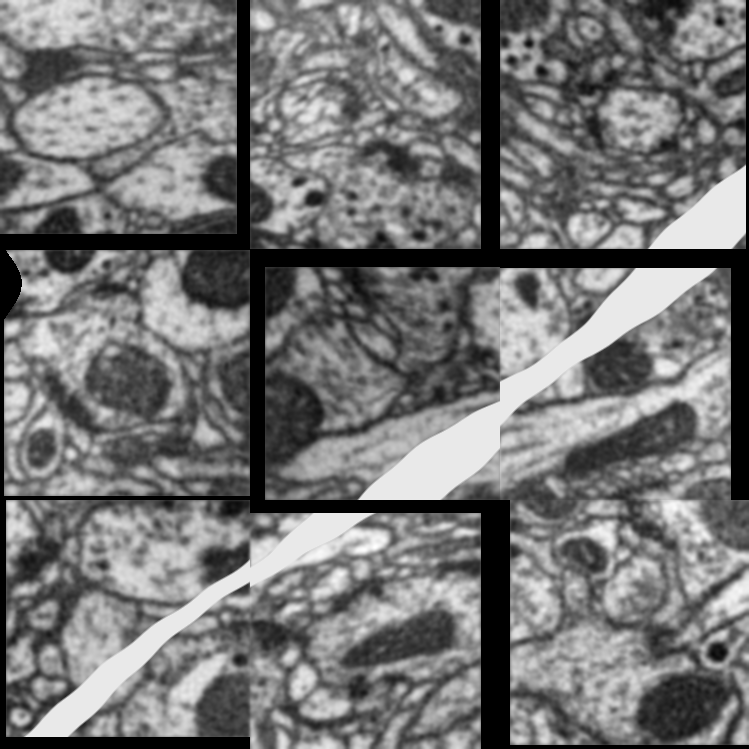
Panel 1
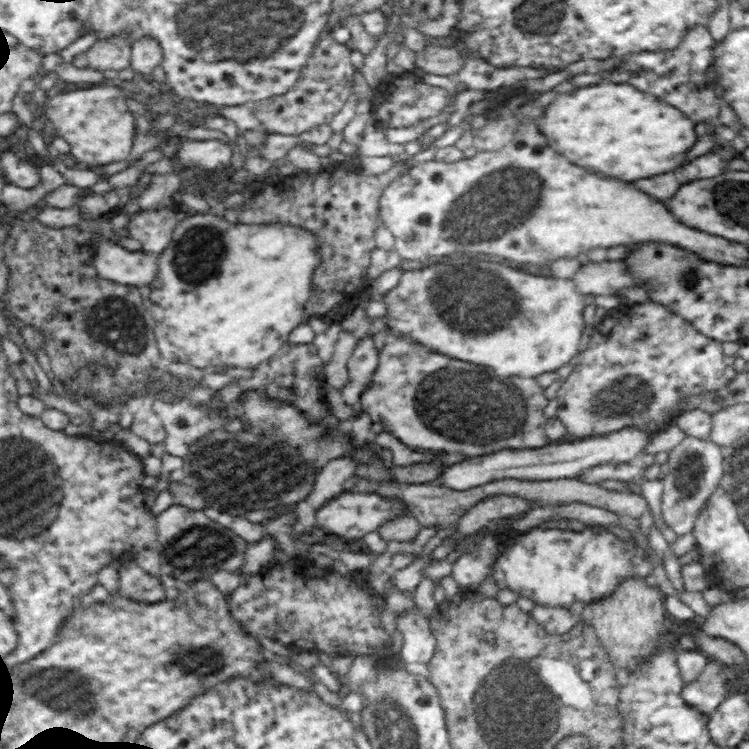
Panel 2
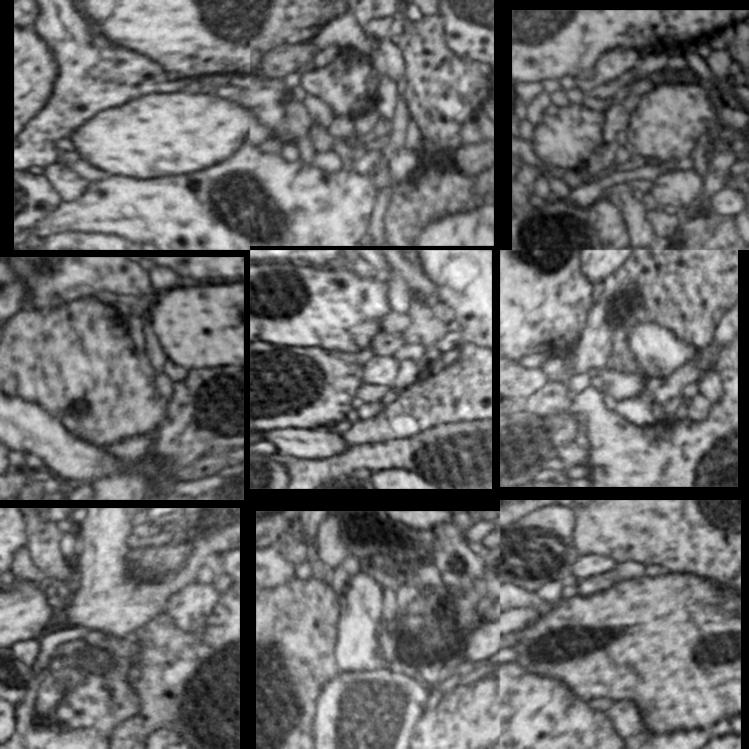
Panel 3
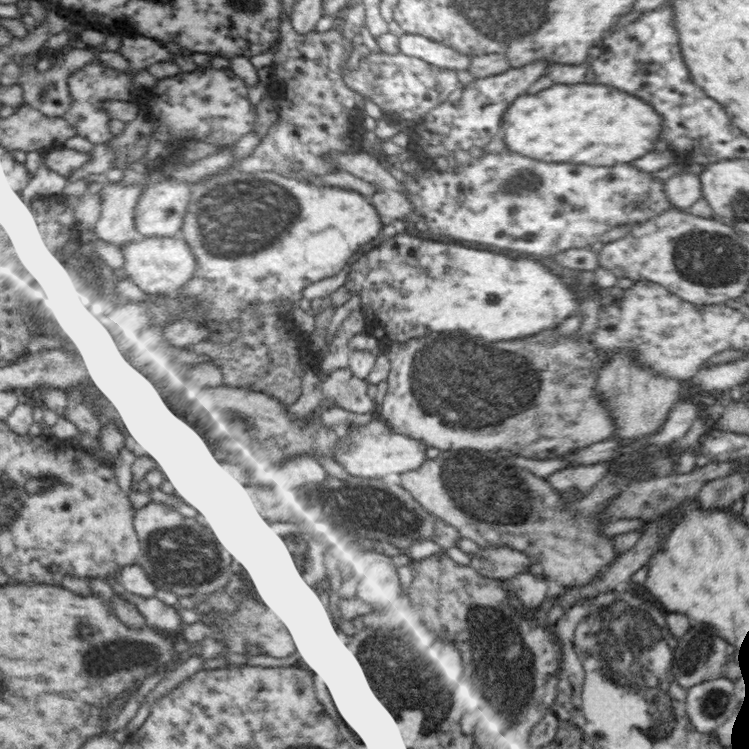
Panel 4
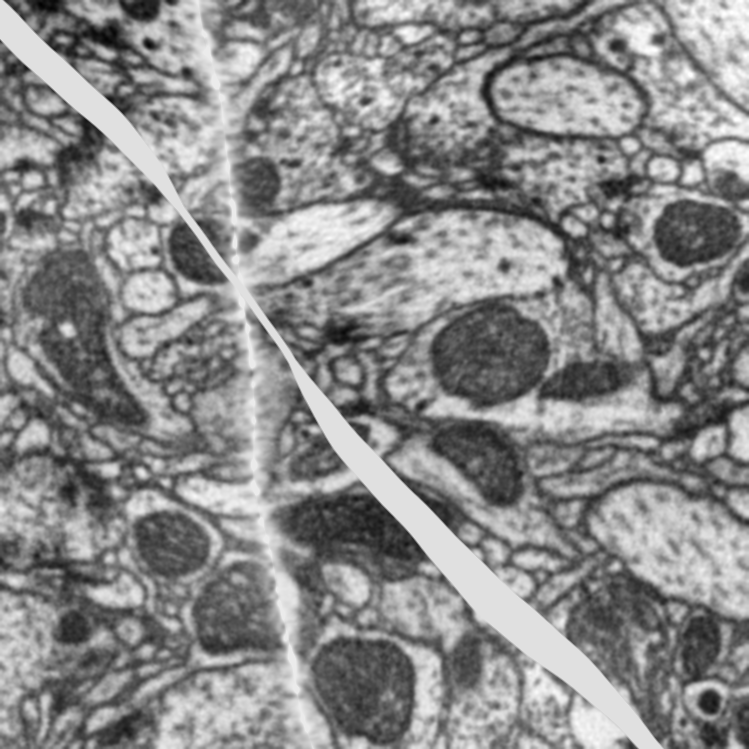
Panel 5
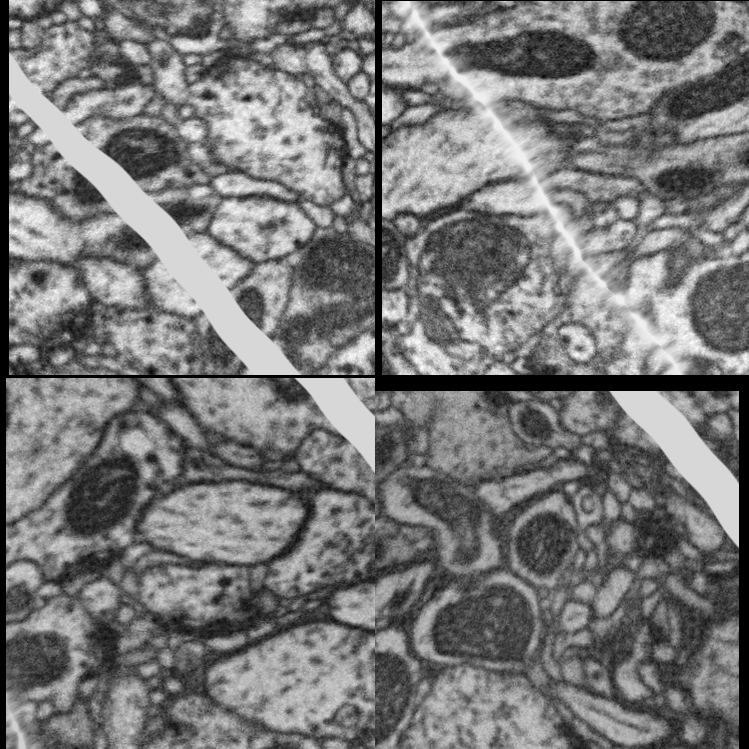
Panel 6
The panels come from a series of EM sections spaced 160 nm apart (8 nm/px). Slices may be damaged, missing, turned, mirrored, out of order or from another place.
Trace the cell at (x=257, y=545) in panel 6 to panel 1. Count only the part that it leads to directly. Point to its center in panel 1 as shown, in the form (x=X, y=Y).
(x=76, y=121)

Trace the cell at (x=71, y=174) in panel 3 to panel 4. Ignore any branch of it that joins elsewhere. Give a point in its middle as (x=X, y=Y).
(x=684, y=190)

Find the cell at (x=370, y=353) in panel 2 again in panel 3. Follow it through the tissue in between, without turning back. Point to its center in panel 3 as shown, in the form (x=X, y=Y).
(x=380, y=370)

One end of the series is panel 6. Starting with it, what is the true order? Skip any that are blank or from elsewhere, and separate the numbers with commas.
6, 5, 4, 3, 2, 1

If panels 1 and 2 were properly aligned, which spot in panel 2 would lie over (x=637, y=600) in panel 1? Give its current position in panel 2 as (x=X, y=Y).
(x=134, y=596)

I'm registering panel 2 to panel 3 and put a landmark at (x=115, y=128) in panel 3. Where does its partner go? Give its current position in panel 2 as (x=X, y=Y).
(x=634, y=117)

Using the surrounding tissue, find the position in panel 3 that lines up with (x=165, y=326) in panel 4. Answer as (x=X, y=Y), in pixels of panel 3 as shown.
(x=585, y=335)

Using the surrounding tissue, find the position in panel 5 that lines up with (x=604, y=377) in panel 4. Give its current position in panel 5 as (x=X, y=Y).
(x=594, y=363)

